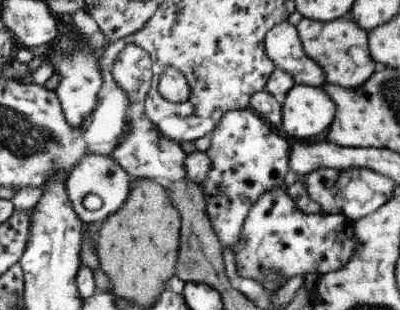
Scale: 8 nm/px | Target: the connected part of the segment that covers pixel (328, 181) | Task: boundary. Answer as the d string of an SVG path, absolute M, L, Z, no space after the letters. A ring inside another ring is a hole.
M321 168L304 174L304 186L307 193L312 196L315 203L319 203L323 213L333 214L335 210L336 189L334 183L338 178L338 170L333 168Z

